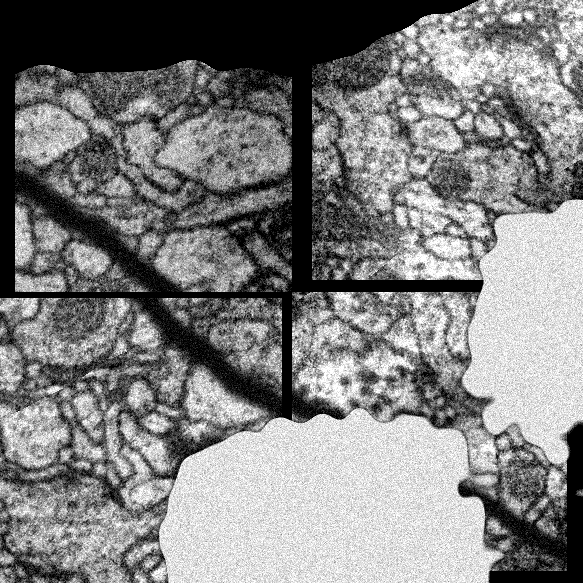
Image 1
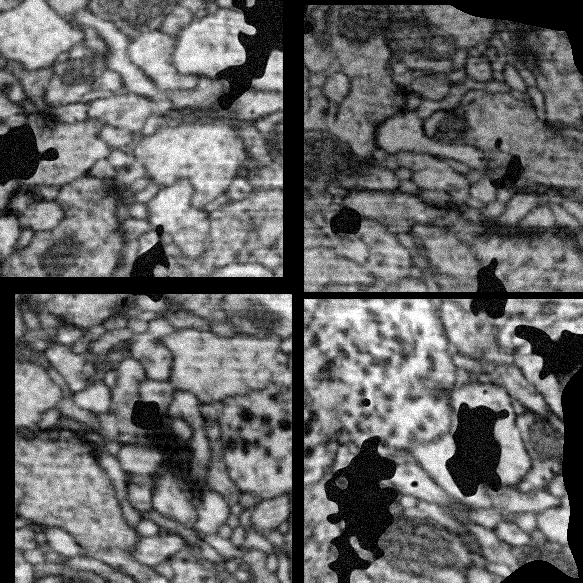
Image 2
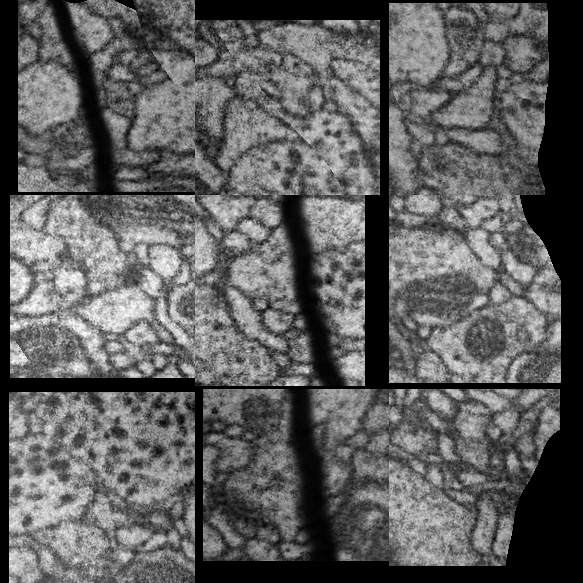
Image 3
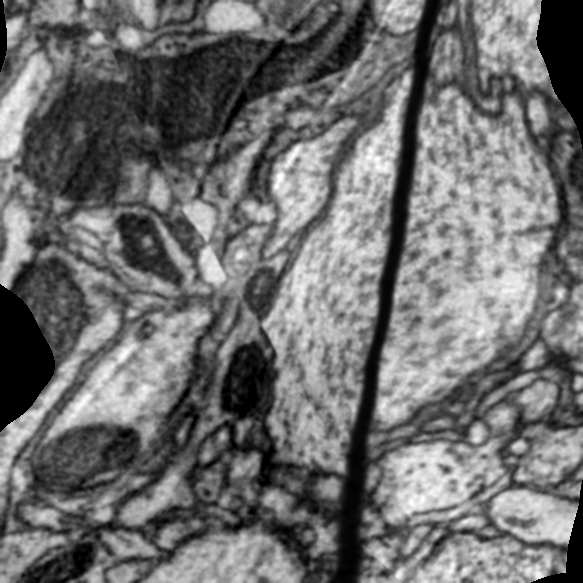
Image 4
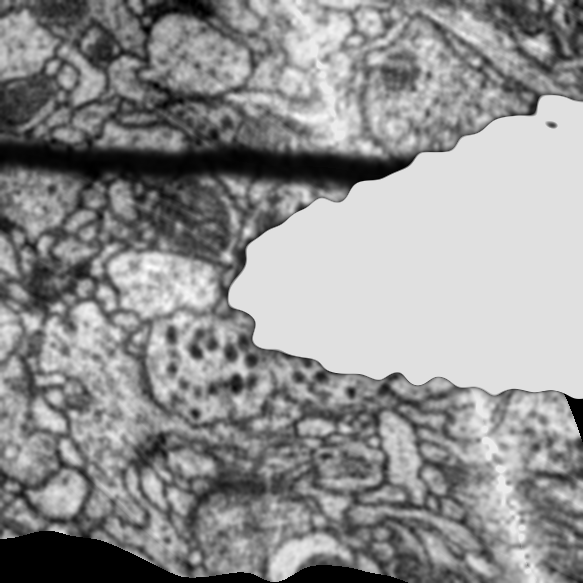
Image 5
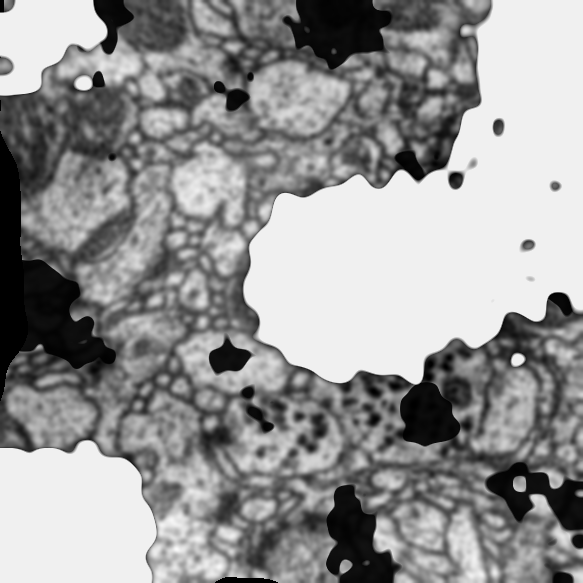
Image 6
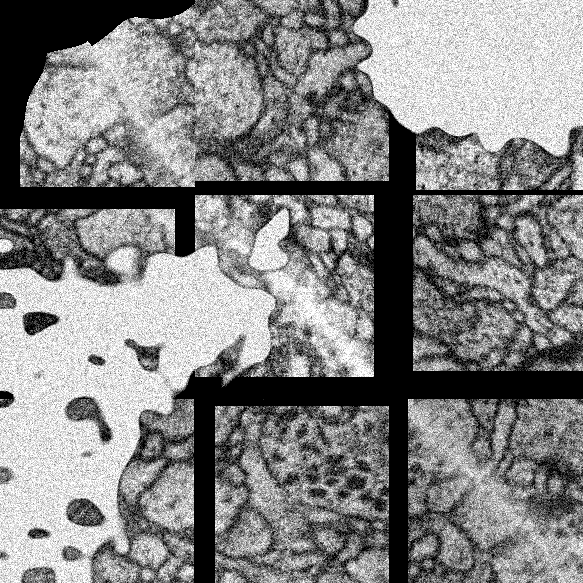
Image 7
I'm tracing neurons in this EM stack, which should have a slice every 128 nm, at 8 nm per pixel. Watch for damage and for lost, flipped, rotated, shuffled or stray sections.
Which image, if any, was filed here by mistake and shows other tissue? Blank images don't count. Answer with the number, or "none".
4

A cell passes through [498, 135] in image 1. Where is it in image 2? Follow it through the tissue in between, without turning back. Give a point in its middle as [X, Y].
[480, 70]

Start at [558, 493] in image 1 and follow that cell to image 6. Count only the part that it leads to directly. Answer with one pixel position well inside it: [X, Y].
[568, 452]

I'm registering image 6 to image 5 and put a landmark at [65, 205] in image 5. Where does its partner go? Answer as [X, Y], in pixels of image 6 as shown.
[144, 290]

